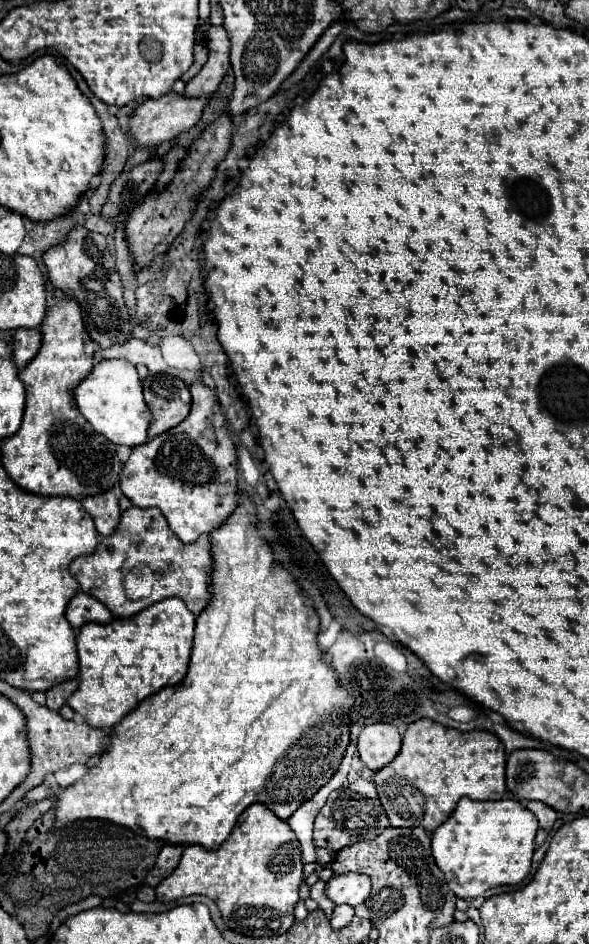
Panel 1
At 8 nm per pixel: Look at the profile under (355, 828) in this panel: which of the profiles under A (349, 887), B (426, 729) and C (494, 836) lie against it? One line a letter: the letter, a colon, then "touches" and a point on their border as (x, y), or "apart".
A: apart
B: touches (380, 801)
C: apart

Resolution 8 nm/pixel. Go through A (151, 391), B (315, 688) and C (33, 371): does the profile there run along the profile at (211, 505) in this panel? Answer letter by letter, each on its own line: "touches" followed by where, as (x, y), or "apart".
A: touches (183, 419)
B: touches (228, 516)
C: touches (121, 473)

